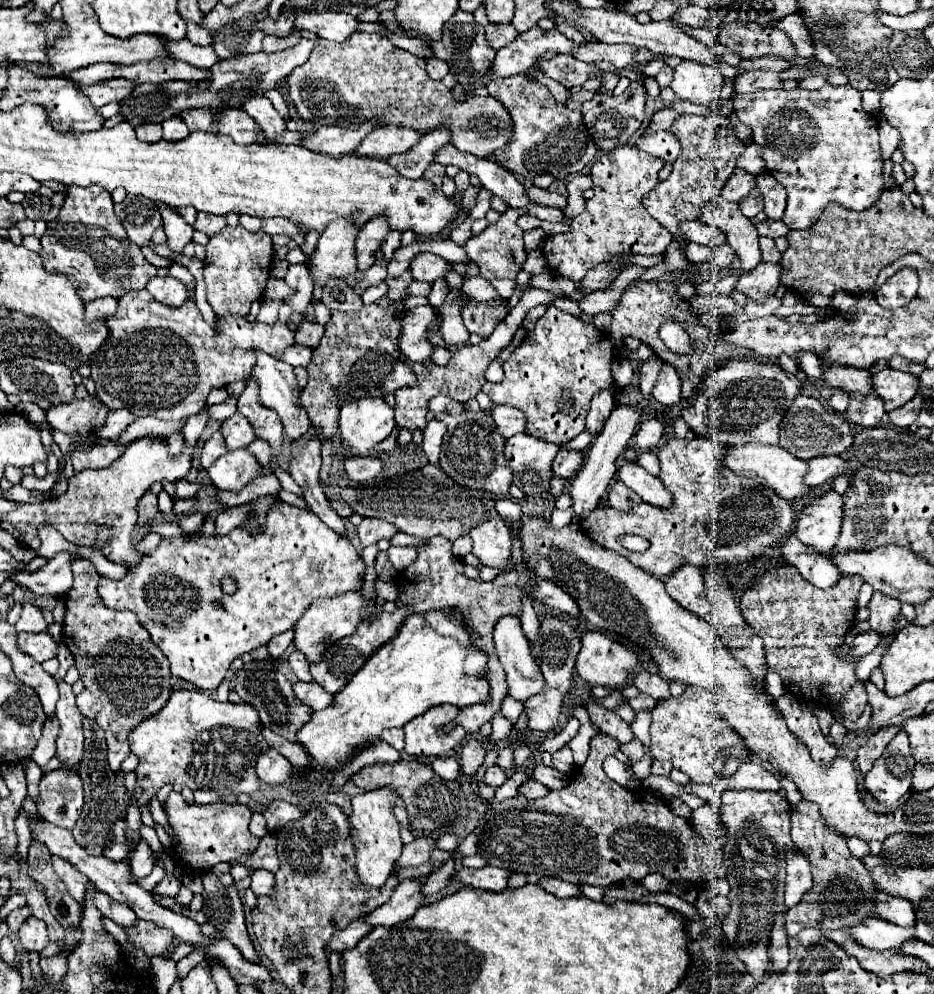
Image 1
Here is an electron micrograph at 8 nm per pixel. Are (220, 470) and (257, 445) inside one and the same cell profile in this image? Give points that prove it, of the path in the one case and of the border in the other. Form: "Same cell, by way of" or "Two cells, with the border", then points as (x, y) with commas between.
Two cells, with the border (247, 449), (248, 452), (250, 452), (250, 454), (254, 456), (256, 462), (258, 462), (258, 466), (260, 466), (260, 468), (263, 471)

